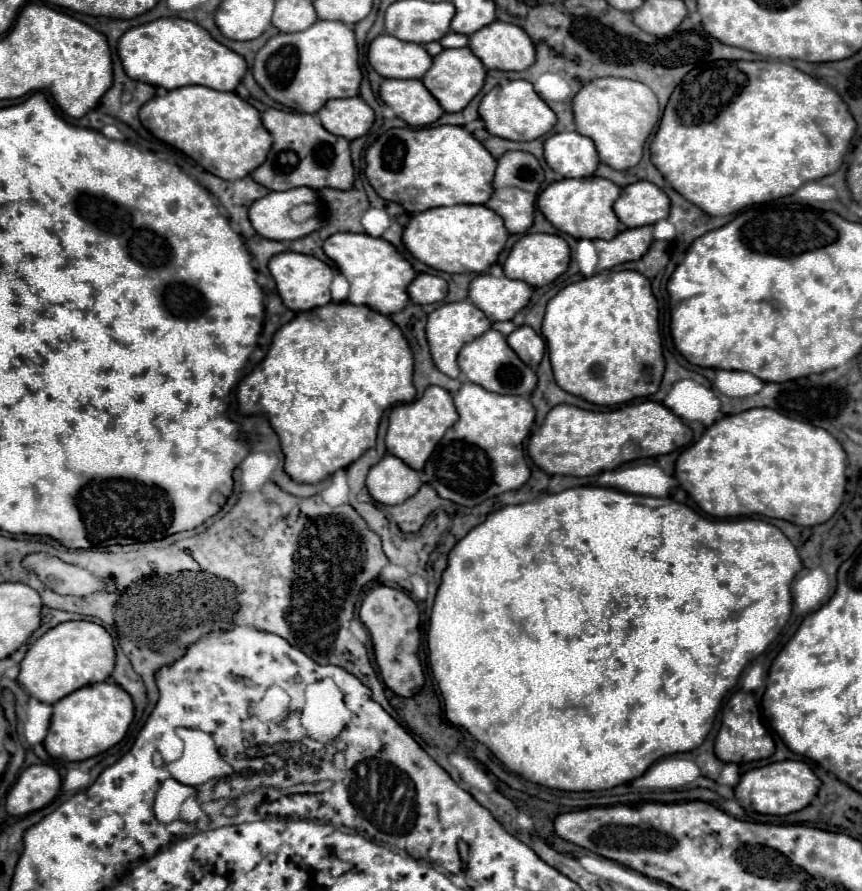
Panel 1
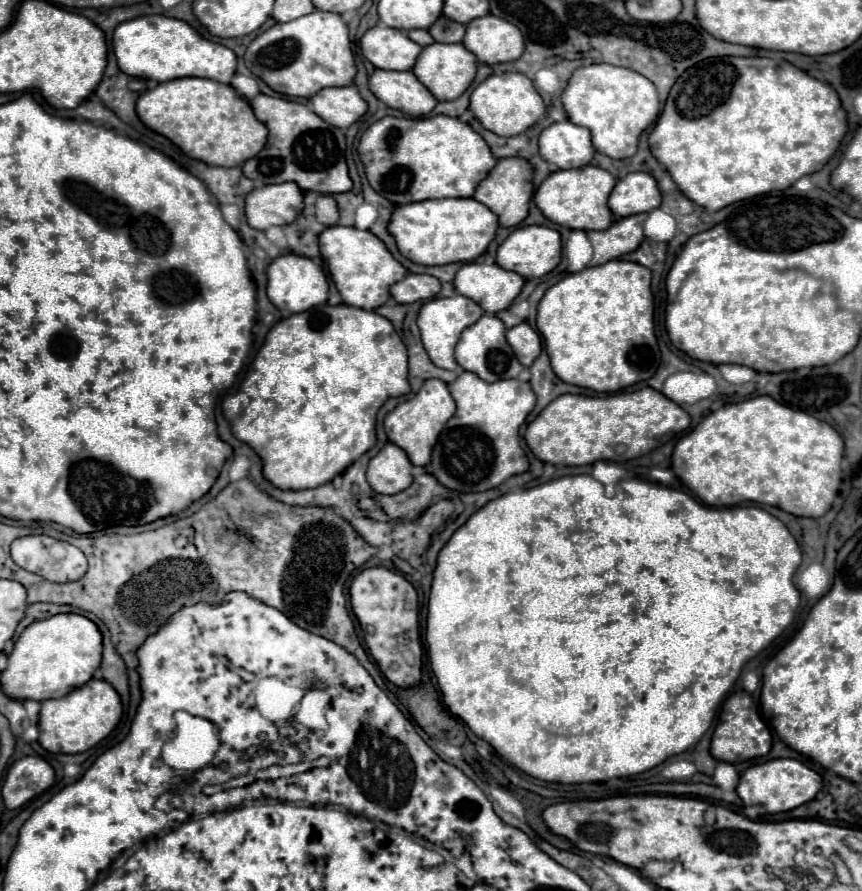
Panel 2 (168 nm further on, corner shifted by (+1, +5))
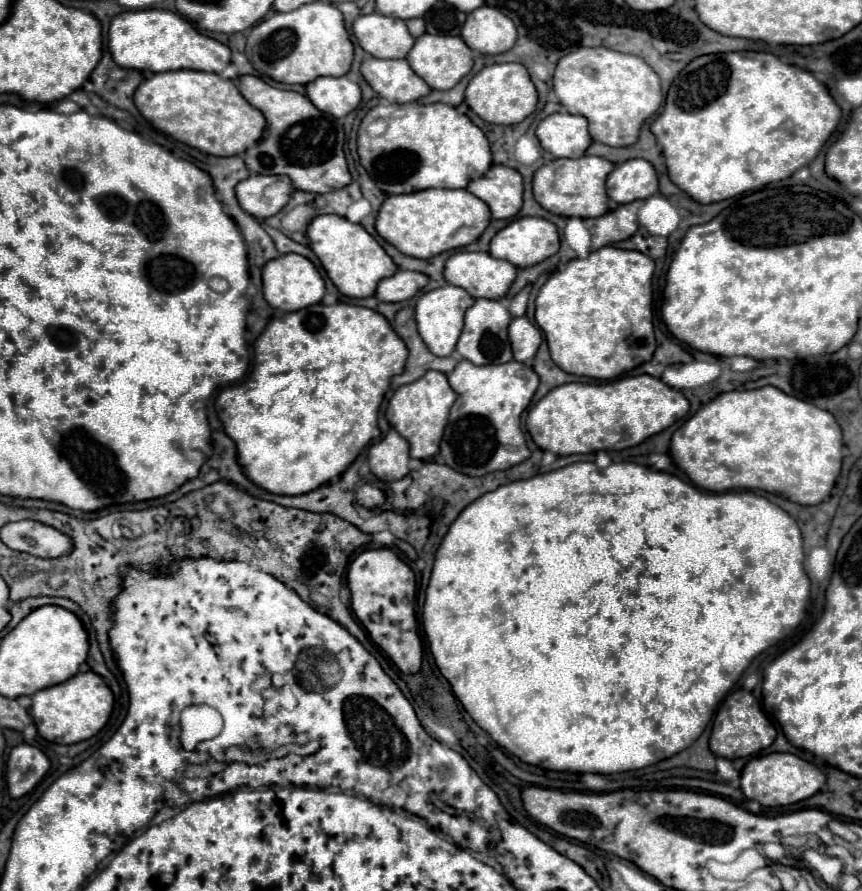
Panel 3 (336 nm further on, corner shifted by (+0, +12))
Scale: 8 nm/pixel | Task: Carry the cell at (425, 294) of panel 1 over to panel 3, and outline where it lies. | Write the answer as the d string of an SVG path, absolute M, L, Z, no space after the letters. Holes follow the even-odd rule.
M397 270L395 276L381 280L375 290L375 298L381 302L403 302L413 298L427 284L427 276L421 272Z

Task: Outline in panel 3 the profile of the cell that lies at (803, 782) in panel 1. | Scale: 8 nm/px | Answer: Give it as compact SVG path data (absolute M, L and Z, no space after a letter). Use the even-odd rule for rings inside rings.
M767 754L767 756L759 756L753 758L745 764L743 772L741 772L741 790L749 800L757 800L763 806L787 806L799 800L805 800L813 794L817 794L821 788L825 786L825 774L801 760L799 756L793 754Z

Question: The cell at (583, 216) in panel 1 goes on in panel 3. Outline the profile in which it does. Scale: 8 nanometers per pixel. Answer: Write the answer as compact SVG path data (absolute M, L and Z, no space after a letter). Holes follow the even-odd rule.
M581 156L581 158L557 158L543 164L533 174L533 196L549 212L559 216L579 216L595 218L607 212L607 192L605 180L613 164L601 156Z

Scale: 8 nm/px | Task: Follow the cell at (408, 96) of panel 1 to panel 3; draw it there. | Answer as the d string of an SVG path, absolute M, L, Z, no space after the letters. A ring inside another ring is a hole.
M367 58L361 64L361 74L367 84L387 102L405 104L431 92L425 80L411 70L407 60Z

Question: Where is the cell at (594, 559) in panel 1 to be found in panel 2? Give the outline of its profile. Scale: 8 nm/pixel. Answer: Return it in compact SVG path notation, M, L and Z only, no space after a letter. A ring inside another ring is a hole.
M570 475L562 477L532 489L522 489L522 491L510 491L490 503L486 503L482 509L478 509L444 545L444 549L438 555L438 565L434 569L434 579L432 579L432 591L430 591L430 601L428 601L428 617L426 617L426 643L428 643L428 657L430 657L430 667L436 675L438 687L442 691L442 701L448 707L448 711L456 717L460 717L480 739L488 741L498 755L502 755L508 763L524 771L526 775L532 775L542 781L552 781L552 783L596 783L596 781L606 781L612 777L630 777L636 773L644 773L662 761L666 761L672 755L678 755L686 751L690 745L696 745L700 737L708 731L712 725L712 719L715 718L717 711L724 702L725 698L734 686L734 681L738 679L742 665L752 659L756 653L766 649L794 619L796 607L800 603L800 593L792 583L792 575L798 569L802 561L800 547L796 539L790 535L786 525L766 513L760 507L726 507L726 509L712 509L690 495L676 491L676 489L666 489L656 483L640 481L640 479L624 479L616 483L616 497L608 499L604 495L604 485L598 483L592 475Z

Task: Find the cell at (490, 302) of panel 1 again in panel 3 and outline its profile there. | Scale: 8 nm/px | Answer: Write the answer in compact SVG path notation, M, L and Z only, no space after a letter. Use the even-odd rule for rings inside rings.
M455 252L445 262L445 280L467 290L473 298L503 298L517 276L517 268L507 260L495 260L487 252Z

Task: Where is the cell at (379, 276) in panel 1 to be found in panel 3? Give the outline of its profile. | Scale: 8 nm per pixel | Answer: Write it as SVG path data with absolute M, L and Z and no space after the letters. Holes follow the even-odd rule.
M335 214L315 216L307 228L307 238L309 248L315 252L327 276L343 296L349 298L373 296L377 284L383 278L389 278L397 272L395 262L387 256L387 252L379 246L379 242L369 232L365 232L361 224L353 224L343 216Z

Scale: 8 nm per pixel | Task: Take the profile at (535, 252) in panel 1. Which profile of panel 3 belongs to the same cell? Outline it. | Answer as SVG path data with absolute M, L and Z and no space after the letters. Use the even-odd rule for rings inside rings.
M525 216L525 218L517 218L513 222L509 222L505 228L501 228L491 244L489 244L489 254L501 260L511 262L517 268L527 268L533 264L543 262L545 258L557 254L559 250L559 234L555 224L551 224L545 218L533 218L533 216Z

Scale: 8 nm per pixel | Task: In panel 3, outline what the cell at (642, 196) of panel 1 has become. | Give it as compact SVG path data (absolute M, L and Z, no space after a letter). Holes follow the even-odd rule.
M643 158L625 160L607 176L607 196L617 204L645 200L653 194L657 194L657 174Z

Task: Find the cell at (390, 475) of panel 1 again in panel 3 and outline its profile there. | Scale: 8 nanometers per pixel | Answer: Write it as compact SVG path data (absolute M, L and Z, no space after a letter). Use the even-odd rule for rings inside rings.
M389 430L387 436L369 448L371 472L385 482L399 480L409 472L409 444L399 432Z

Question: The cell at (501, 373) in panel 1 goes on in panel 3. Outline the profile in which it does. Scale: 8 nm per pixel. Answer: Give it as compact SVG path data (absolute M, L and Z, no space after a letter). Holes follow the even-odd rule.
M475 298L473 306L465 312L465 326L461 332L461 338L457 342L457 352L461 358L471 360L477 366L483 364L505 364L511 362L511 346L507 338L507 328L511 322L511 314L501 300L489 300L489 298Z

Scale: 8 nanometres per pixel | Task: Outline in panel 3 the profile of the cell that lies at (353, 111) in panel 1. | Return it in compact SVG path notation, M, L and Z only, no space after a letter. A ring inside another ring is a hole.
M317 78L305 86L307 98L321 110L335 118L347 116L361 102L359 84L341 78Z

